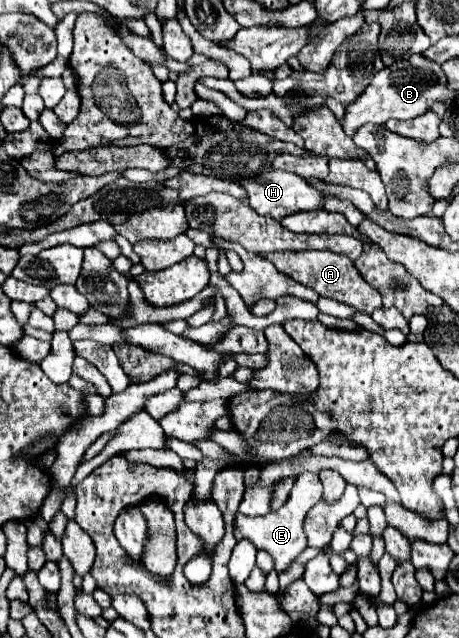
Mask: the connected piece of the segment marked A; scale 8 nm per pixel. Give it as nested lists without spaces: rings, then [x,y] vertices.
[[[272,252],[270,256],[264,256],[270,260],[282,274],[290,276],[292,280],[316,290],[320,296],[334,298],[338,302],[344,302],[358,312],[372,314],[376,308],[382,308],[382,296],[356,272],[352,260],[342,254],[334,252]]]

